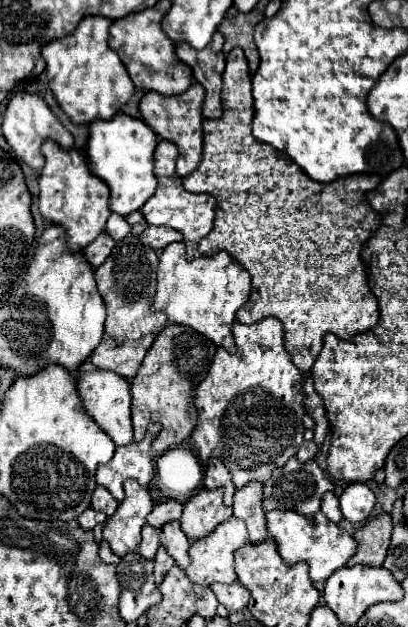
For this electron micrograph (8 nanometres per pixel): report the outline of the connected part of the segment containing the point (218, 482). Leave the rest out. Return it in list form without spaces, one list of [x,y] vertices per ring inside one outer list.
[[[209,461],[209,467],[205,471],[205,487],[207,489],[225,489],[225,505],[231,507],[233,501],[233,493],[235,493],[235,485],[231,481],[231,475],[227,473],[225,465],[221,461]]]

